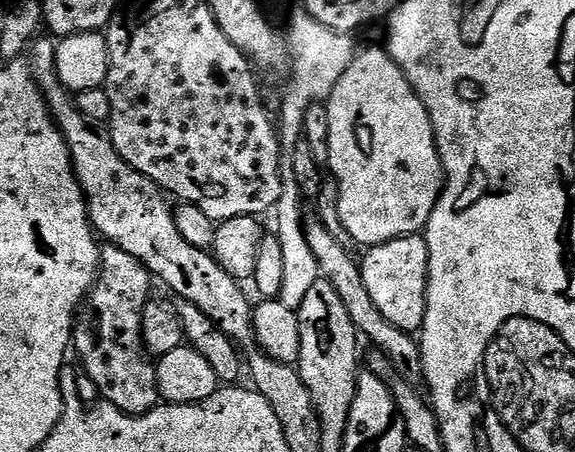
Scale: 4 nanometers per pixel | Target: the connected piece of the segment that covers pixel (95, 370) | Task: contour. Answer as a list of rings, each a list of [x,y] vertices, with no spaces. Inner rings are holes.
[[[114,246],[106,247],[101,254],[96,281],[73,321],[71,348],[74,353],[77,351],[85,367],[84,375],[89,376],[108,403],[126,416],[141,416],[159,403],[156,367],[140,351],[136,352],[141,315],[151,300],[149,282],[148,269],[131,254]]]

